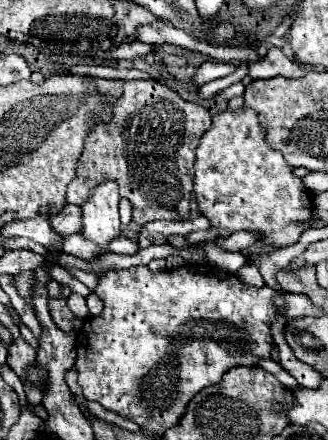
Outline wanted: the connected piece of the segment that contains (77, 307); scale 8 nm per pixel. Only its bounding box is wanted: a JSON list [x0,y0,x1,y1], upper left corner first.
[69,293,89,319]

